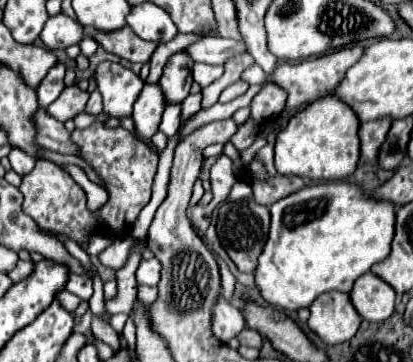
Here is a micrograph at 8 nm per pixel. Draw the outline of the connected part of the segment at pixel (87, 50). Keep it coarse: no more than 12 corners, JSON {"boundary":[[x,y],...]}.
{"boundary":[[89,34],[79,42],[81,54],[89,58],[97,52],[99,42]]}

